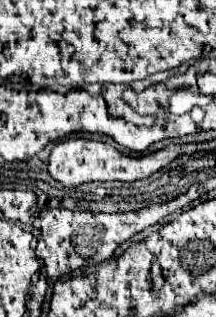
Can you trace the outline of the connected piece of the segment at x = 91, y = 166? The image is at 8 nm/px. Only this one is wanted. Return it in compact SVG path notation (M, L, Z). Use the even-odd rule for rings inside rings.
M65 139L55 145L55 149L49 155L49 175L59 181L63 187L77 187L91 181L137 181L143 177L153 175L155 171L167 167L175 161L175 157L189 153L195 143L173 144L163 147L161 151L155 151L151 155L143 157L131 157L121 151L117 151L113 145L101 143L101 141L87 141L87 139Z

